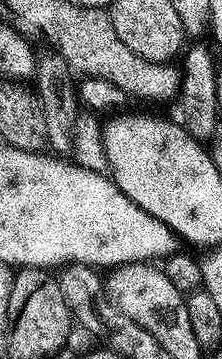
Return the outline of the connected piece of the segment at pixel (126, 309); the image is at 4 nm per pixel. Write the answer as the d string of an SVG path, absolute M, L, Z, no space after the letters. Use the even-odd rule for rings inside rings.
M137 263L134 265L118 265L111 270L106 277L106 297L116 304L116 309L128 321L133 321L137 330L145 329L158 339L158 343L164 342L164 329L180 329L184 321L190 321L188 314L188 302L185 294L170 283L170 279L164 273L163 268L152 263Z

